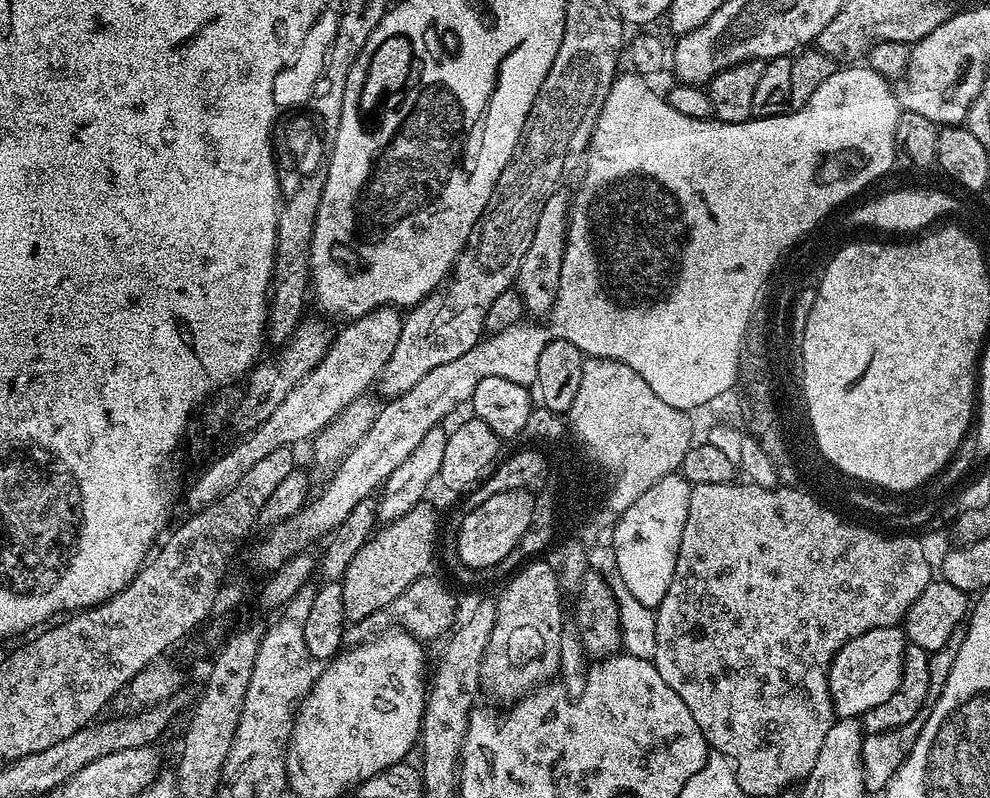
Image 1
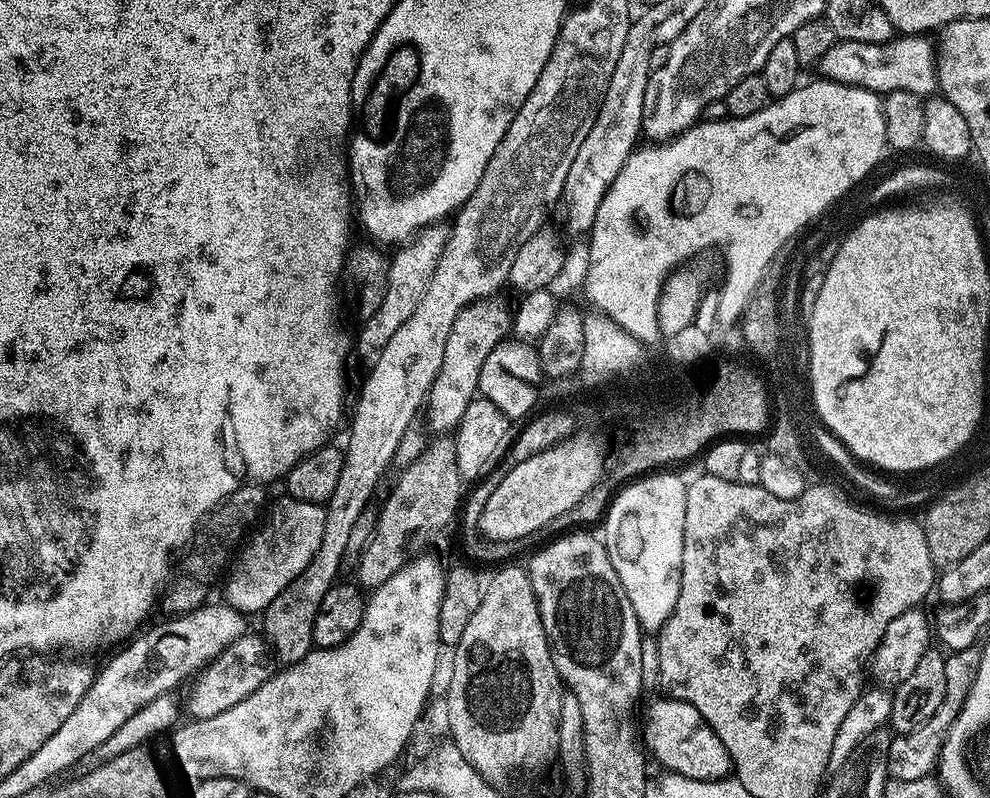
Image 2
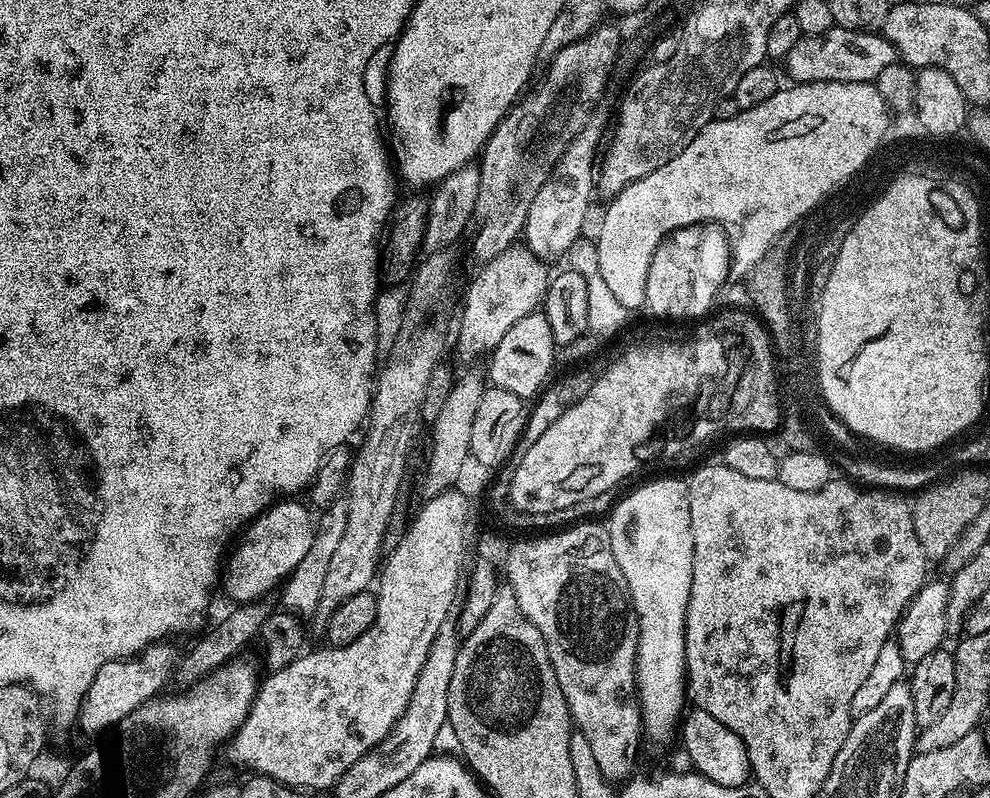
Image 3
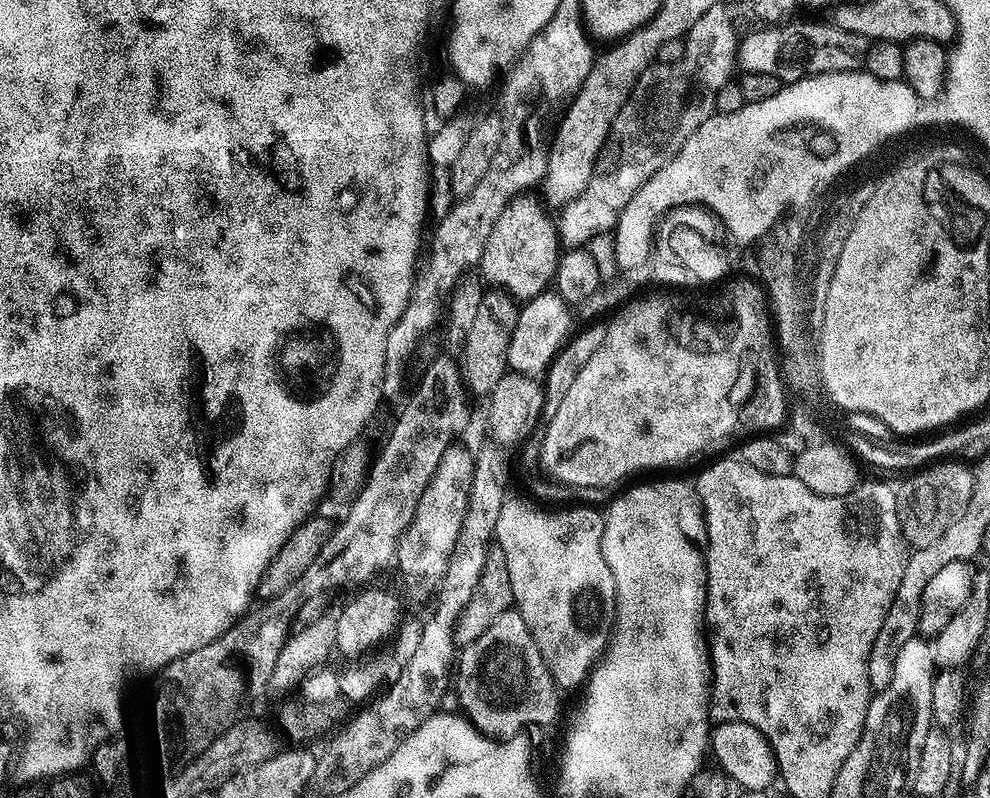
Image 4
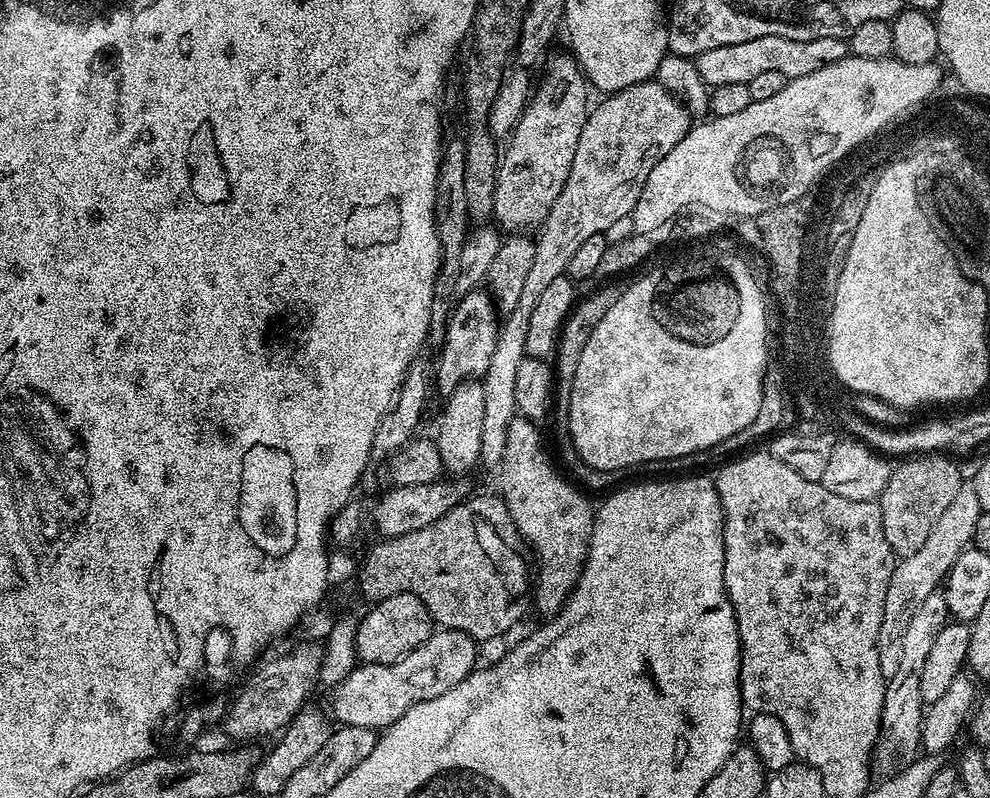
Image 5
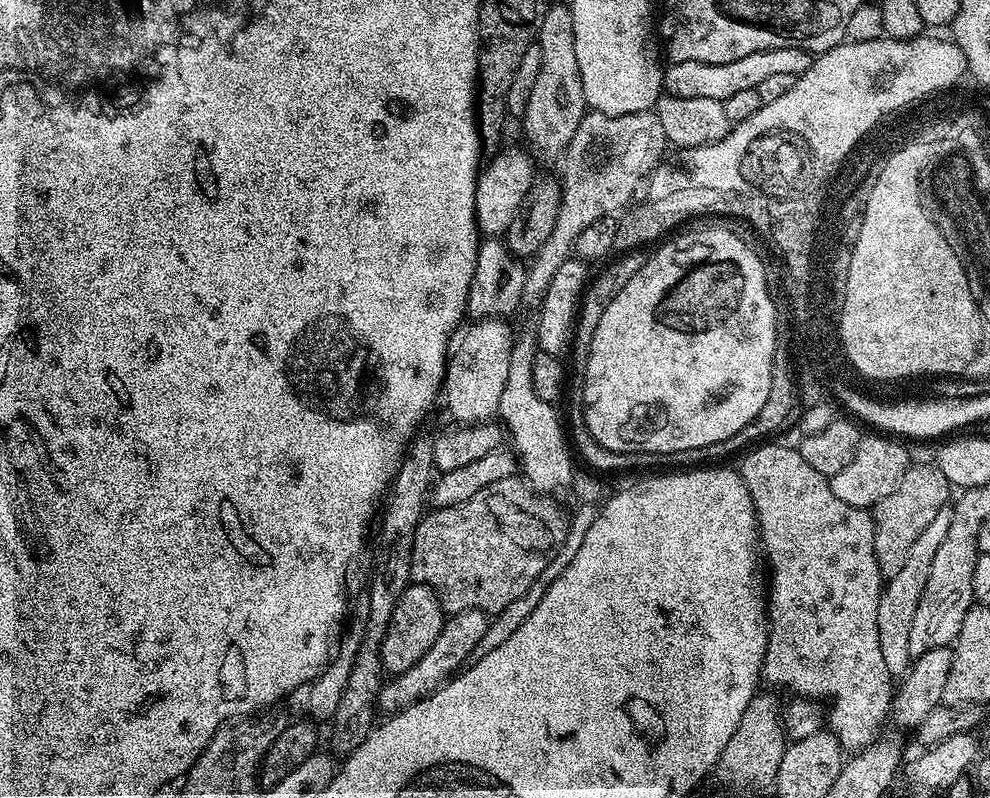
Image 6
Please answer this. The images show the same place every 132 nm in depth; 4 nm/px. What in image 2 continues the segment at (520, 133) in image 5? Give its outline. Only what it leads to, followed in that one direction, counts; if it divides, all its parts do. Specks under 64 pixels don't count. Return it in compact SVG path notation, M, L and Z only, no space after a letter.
M498 300L479 301L459 312L451 327L450 337L446 340L442 366L428 391L428 399L425 400L424 420L433 435L449 435L460 424L470 402L477 397L482 365L497 344L507 337L505 334L511 329L511 321L511 313L502 310Z

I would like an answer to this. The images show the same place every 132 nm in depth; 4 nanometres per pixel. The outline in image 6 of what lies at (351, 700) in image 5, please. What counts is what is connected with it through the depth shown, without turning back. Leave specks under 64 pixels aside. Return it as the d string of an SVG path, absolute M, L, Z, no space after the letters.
M478 610L451 613L445 619L438 638L434 638L434 646L430 646L430 650L426 650L426 654L422 654L422 658L418 658L414 667L406 670L400 676L392 676L383 685L379 694L379 707L383 710L385 708L385 713L395 714L401 712L403 708L409 708L423 696L437 692L473 659L472 651L474 646L478 646L482 634L486 634L489 619L489 613Z

